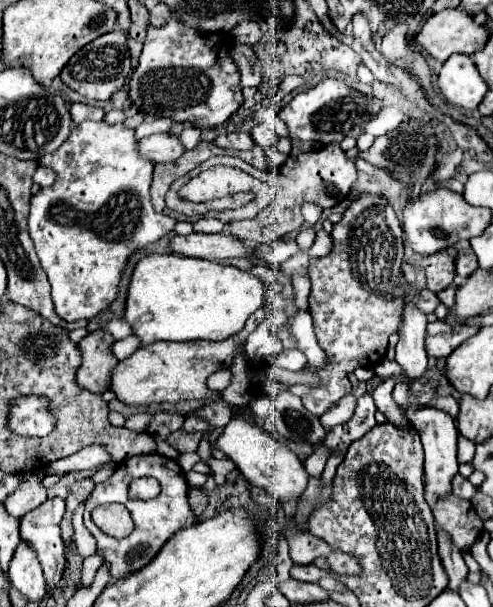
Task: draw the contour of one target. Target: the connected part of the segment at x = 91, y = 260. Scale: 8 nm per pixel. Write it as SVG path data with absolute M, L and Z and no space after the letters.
M84 121L72 129L70 137L58 151L38 159L38 163L52 167L58 173L54 185L44 187L32 195L28 217L30 237L34 241L40 265L52 285L54 309L56 315L64 321L90 319L108 307L108 303L116 297L126 259L136 249L168 235L174 229L176 219L160 215L152 209L150 183L154 163L138 157L138 141L134 139L134 131L126 129L124 125Z

